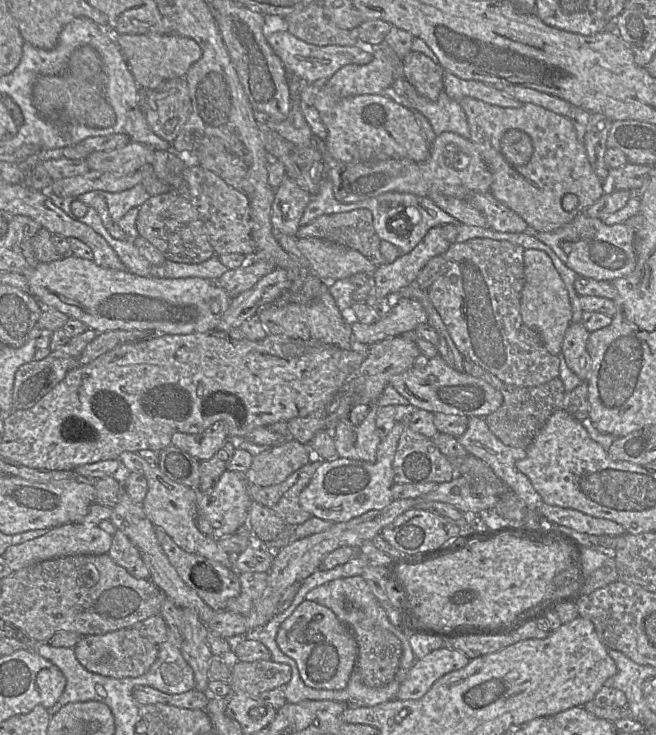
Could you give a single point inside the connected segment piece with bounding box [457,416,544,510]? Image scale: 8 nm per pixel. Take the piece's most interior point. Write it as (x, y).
(479, 441)

